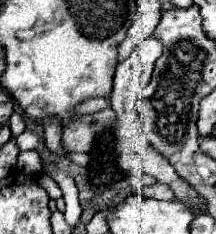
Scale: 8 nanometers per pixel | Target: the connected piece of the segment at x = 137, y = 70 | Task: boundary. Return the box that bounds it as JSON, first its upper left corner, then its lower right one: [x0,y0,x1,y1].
[110,36,200,210]

